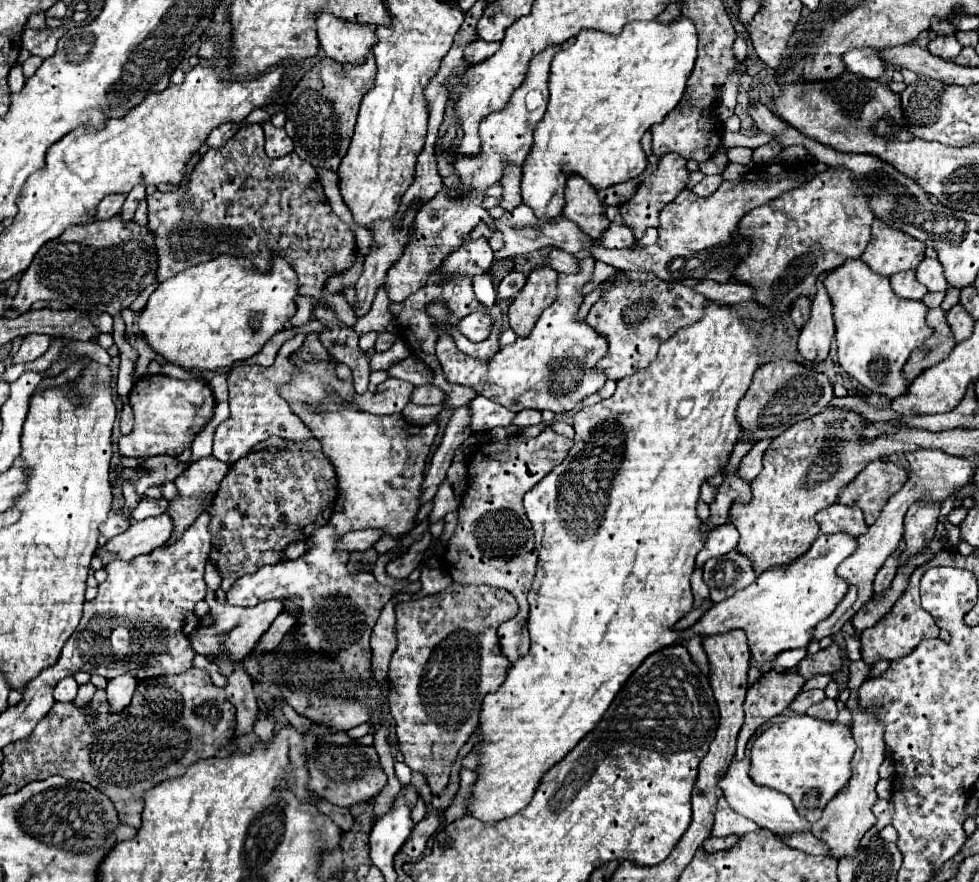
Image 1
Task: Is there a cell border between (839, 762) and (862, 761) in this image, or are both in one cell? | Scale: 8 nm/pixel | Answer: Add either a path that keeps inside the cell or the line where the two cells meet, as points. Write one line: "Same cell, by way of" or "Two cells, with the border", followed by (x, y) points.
Two cells, with the border (821, 814), (823, 808), (835, 796), (838, 796), (844, 789), (848, 788), (848, 783), (852, 776), (851, 760), (856, 750), (856, 742), (851, 730)

